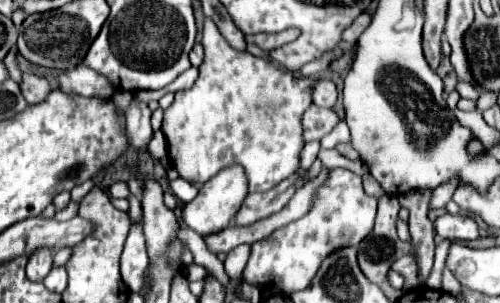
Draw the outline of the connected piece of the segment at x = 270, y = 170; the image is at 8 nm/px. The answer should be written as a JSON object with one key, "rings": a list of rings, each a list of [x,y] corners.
{"rings":[[[204,17],[202,45],[204,63],[200,65],[198,81],[194,87],[178,91],[174,103],[164,111],[162,133],[168,143],[170,163],[188,183],[206,183],[226,165],[238,163],[246,169],[250,193],[272,189],[300,167],[300,153],[304,147],[302,115],[312,103],[312,89],[318,77],[298,77],[284,67],[250,55],[248,51],[232,49],[210,17]]]}

